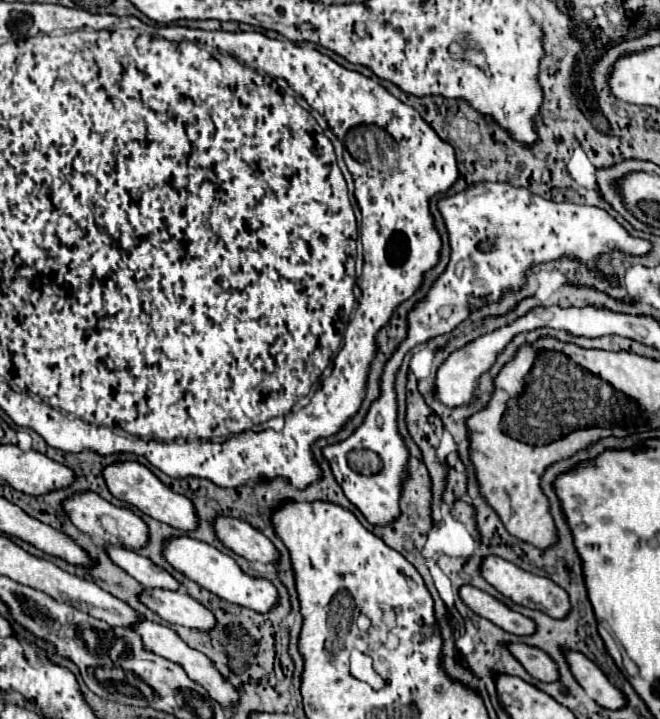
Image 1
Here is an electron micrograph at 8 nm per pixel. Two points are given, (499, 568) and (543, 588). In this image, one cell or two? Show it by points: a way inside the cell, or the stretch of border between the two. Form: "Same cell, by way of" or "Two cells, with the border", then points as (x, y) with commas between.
Same cell, by way of (520, 581)

